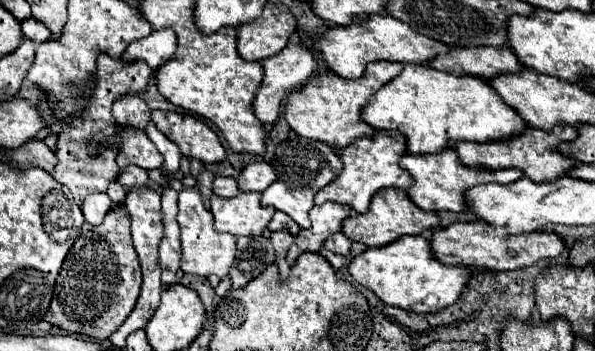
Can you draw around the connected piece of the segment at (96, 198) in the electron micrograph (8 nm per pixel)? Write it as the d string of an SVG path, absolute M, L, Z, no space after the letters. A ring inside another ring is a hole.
M92 193L92 195L88 195L84 199L80 209L82 209L84 219L90 225L100 225L104 221L106 213L110 211L110 205L112 205L112 201L110 201L110 197L106 193Z

